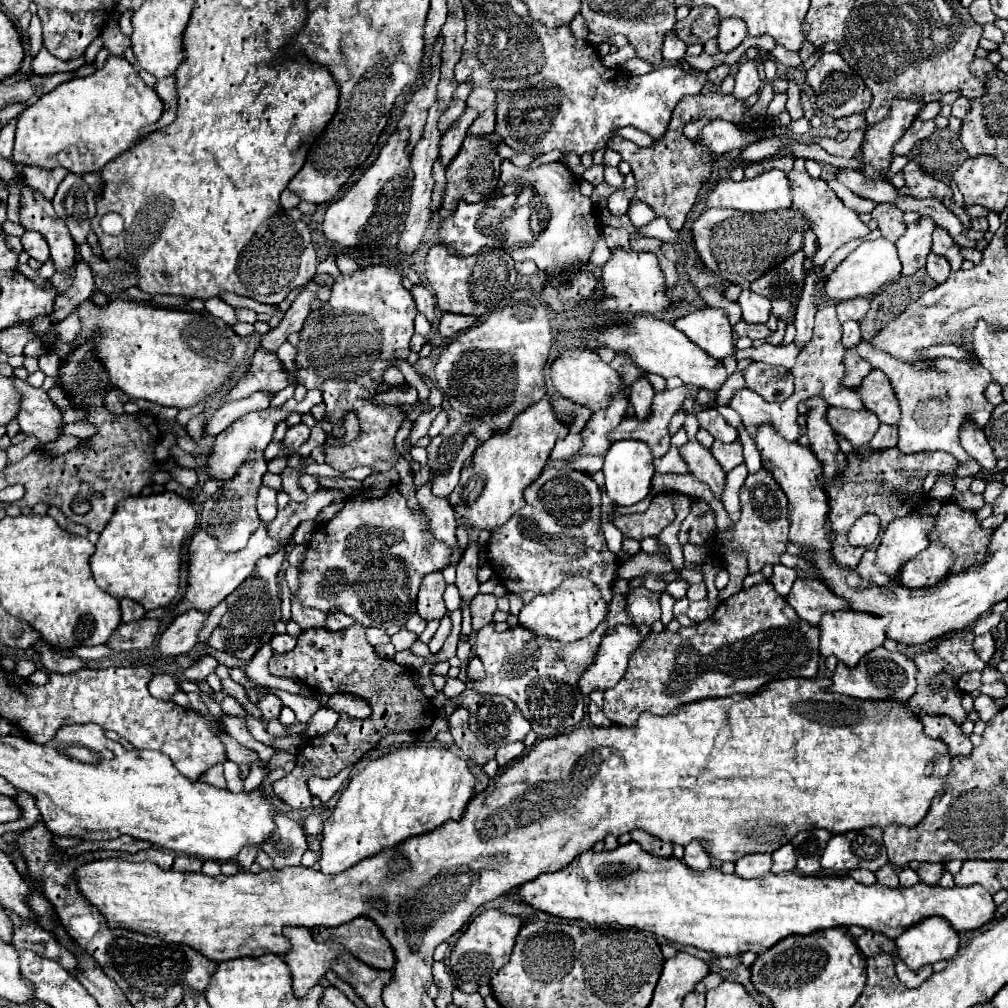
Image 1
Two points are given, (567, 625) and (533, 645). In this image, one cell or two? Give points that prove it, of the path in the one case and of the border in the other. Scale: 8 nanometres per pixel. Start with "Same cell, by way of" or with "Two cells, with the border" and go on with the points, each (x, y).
Two cells, with the border (519, 625), (526, 628), (532, 635), (542, 636), (544, 639), (556, 640), (560, 643), (576, 642), (594, 632), (608, 618), (609, 602)

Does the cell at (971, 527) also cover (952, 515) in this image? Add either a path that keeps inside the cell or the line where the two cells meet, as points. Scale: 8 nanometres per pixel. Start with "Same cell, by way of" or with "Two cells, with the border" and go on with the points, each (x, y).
Same cell, by way of (961, 522)

